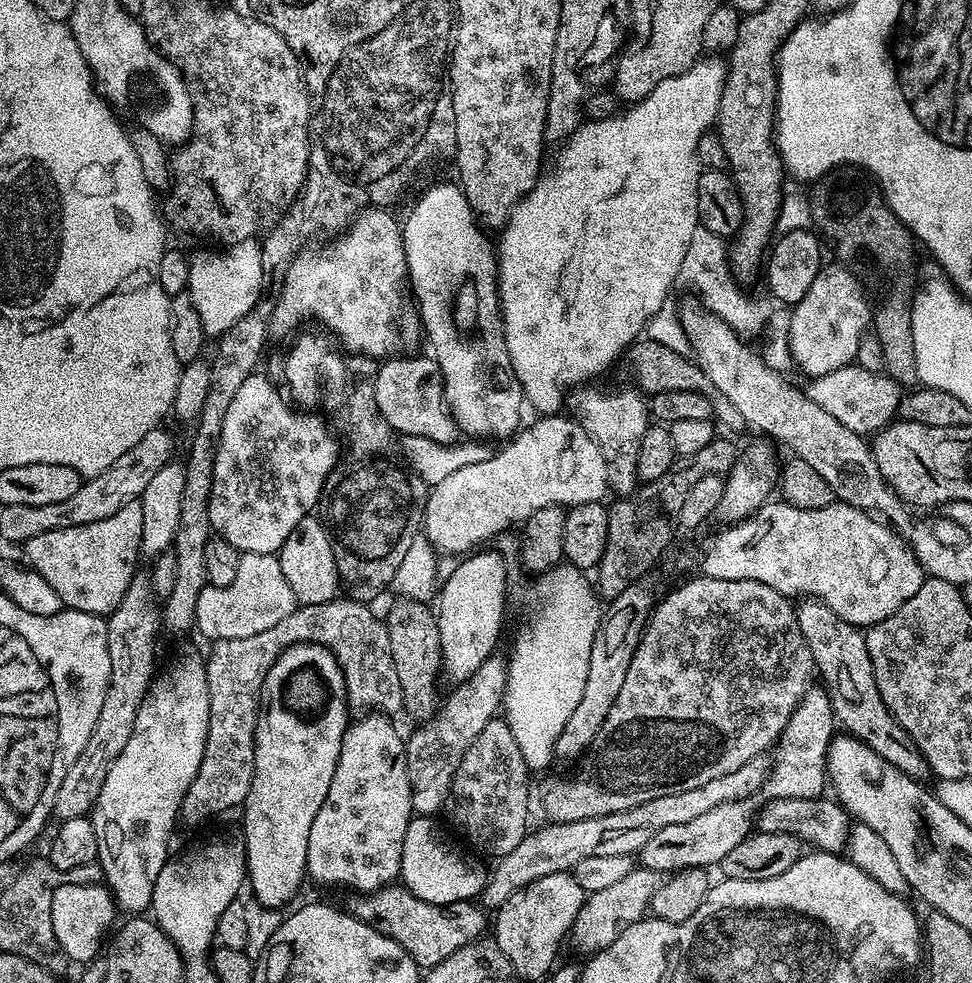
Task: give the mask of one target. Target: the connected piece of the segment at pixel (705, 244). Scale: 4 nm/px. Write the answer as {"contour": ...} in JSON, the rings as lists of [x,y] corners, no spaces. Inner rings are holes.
{"contour":[[[697,227],[690,238],[690,246],[686,246],[686,258],[682,258],[679,279],[685,280],[694,291],[700,295],[700,300],[705,309],[711,312],[726,326],[730,326],[733,332],[741,338],[748,336],[759,337],[765,331],[770,315],[767,308],[760,300],[747,296],[741,285],[728,267],[728,248],[725,241],[713,234],[710,230]]]}

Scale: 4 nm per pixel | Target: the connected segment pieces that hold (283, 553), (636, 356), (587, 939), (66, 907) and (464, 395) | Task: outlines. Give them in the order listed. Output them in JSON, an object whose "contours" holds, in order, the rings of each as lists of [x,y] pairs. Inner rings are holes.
{"contours":[[[[309,514],[306,518],[302,518],[302,522],[298,522],[294,530],[290,530],[290,538],[286,538],[278,555],[282,574],[286,574],[286,582],[290,582],[290,590],[294,590],[297,605],[325,604],[337,599],[342,585],[338,566],[334,562],[332,536],[328,533],[325,521],[319,515]]],[[[647,338],[636,341],[626,354],[626,360],[632,363],[632,372],[636,381],[637,389],[645,395],[651,396],[654,393],[665,393],[673,390],[692,390],[702,394],[711,406],[715,433],[722,438],[735,437],[734,434],[745,431],[747,424],[742,414],[739,413],[726,394],[722,393],[714,382],[706,374],[702,373],[700,367],[684,357],[681,353],[670,350],[661,343],[656,343]]],[[[636,866],[630,874],[626,874],[626,878],[621,878],[616,885],[609,886],[607,890],[587,893],[585,902],[578,910],[577,918],[572,924],[570,943],[572,942],[584,958],[601,952],[628,926],[645,919],[646,913],[651,909],[654,894],[659,890],[661,883],[661,873]]],[[[103,883],[63,884],[51,898],[51,926],[54,927],[54,936],[69,961],[73,963],[87,964],[99,955],[101,939],[111,933],[115,916],[118,916],[115,900]]],[[[436,184],[428,189],[413,206],[407,220],[403,221],[402,231],[404,233],[404,253],[407,256],[408,266],[408,282],[410,292],[412,292],[418,302],[418,312],[420,320],[428,340],[428,344],[432,350],[431,357],[435,360],[443,376],[445,405],[451,410],[452,417],[455,418],[457,429],[467,437],[477,438],[480,440],[491,440],[490,438],[509,439],[519,431],[522,421],[522,406],[524,407],[523,392],[517,376],[510,366],[510,358],[506,353],[506,344],[504,340],[503,316],[500,315],[500,300],[497,294],[496,286],[496,255],[495,249],[491,241],[484,236],[484,231],[477,222],[472,213],[472,208],[466,202],[464,192],[461,191],[459,185],[452,184]]]]}

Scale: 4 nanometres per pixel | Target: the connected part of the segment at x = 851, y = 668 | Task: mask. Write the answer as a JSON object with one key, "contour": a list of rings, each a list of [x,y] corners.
{"contour":[[[803,599],[795,609],[799,630],[802,631],[802,636],[806,638],[807,645],[810,646],[812,660],[816,663],[819,677],[822,676],[823,685],[828,689],[832,712],[836,716],[839,727],[847,735],[855,736],[856,739],[870,746],[876,754],[885,758],[896,769],[902,770],[907,776],[912,779],[925,779],[924,776],[927,777],[930,772],[925,756],[918,750],[917,744],[906,734],[906,730],[898,725],[897,720],[890,714],[889,708],[882,701],[882,696],[878,692],[877,683],[874,682],[873,666],[870,663],[869,647],[866,646],[865,642],[865,633],[856,625],[838,618],[837,614],[818,600]]]}

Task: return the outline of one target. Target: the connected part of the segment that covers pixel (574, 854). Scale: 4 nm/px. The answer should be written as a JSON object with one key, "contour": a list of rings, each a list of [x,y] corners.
{"contour":[[[767,755],[755,756],[750,758],[750,762],[746,762],[746,766],[742,766],[738,770],[734,770],[734,774],[722,774],[722,778],[714,778],[714,782],[705,782],[704,785],[698,786],[698,790],[682,790],[682,794],[666,794],[666,798],[654,798],[651,802],[642,802],[642,806],[634,806],[630,810],[618,810],[618,814],[602,814],[598,818],[588,818],[582,822],[566,822],[565,824],[554,824],[551,822],[545,823],[545,828],[529,831],[527,836],[522,838],[522,842],[518,842],[518,846],[514,846],[514,850],[510,850],[510,854],[499,857],[495,861],[496,869],[491,869],[488,877],[488,884],[484,891],[480,893],[478,900],[485,909],[497,910],[502,907],[507,899],[510,899],[515,892],[527,887],[528,884],[534,883],[536,879],[545,878],[550,874],[558,874],[559,872],[572,872],[577,866],[578,862],[582,862],[582,858],[603,858],[612,856],[613,854],[622,854],[623,856],[635,857],[642,850],[642,846],[646,846],[646,842],[650,842],[650,838],[654,838],[654,834],[658,834],[658,830],[666,830],[666,826],[678,826],[681,822],[690,822],[693,818],[698,818],[701,814],[706,814],[706,810],[714,810],[714,806],[722,806],[726,802],[734,802],[735,800],[747,800],[755,797],[755,792],[758,793],[763,789],[765,780],[768,779],[770,771],[770,760]]]}

